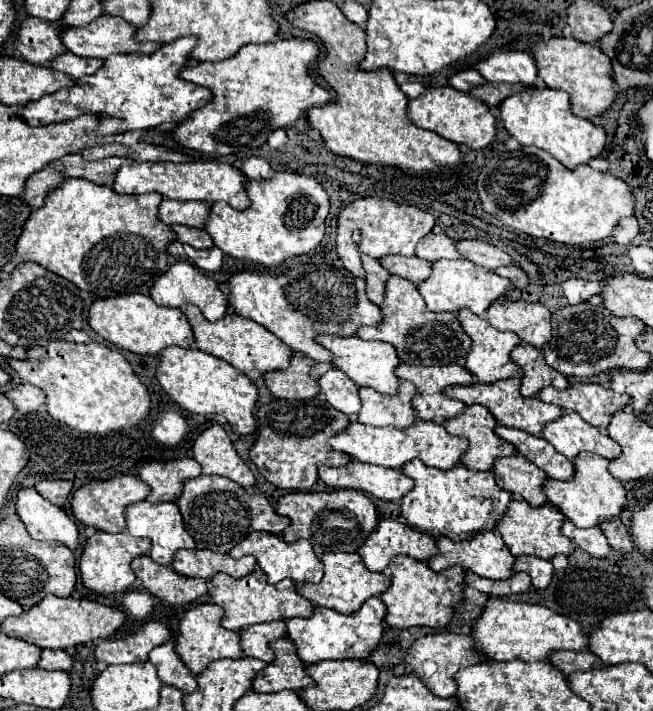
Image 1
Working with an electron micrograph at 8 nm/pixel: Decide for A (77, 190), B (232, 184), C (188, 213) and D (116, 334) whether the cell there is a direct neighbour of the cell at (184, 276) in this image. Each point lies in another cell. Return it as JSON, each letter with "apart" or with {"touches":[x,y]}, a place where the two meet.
{"A":{"touches":[159,276]},"B":"apart","C":"apart","D":{"touches":[163,305]}}

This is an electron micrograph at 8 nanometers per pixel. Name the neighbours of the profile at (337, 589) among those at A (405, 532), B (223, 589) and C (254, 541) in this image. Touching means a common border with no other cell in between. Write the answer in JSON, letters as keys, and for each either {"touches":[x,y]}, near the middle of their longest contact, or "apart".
{"A":{"touches":[367,567]},"B":{"touches":[304,596]},"C":{"touches":[321,577]}}

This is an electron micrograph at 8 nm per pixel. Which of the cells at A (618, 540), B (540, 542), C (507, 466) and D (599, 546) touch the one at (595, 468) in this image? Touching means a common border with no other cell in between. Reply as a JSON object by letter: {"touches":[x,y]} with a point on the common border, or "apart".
{"A":{"touches":[608,520]},"B":{"touches":[558,508]},"C":{"touches":[543,489]},"D":{"touches":[579,527]}}

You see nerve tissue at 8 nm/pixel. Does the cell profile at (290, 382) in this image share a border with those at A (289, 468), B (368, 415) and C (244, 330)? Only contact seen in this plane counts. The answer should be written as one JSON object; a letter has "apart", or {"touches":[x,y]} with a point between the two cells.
{"A":{"touches":[297,399]},"B":"apart","C":{"touches":[281,369]}}

